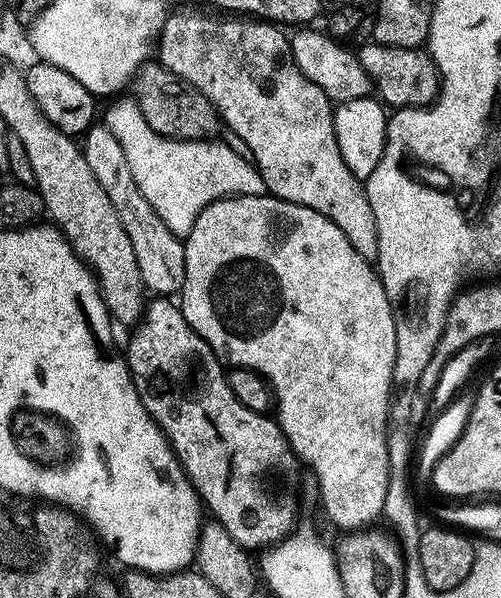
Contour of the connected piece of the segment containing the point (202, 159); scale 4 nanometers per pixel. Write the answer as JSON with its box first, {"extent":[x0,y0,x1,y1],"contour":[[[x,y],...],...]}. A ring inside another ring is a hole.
{"extent":[105,98,253,238],"contour":[[[115,98],[110,101],[111,104],[107,108],[107,120],[105,120],[105,127],[113,134],[113,138],[117,138],[117,142],[121,144],[121,150],[125,150],[125,162],[129,162],[129,170],[133,174],[133,182],[137,182],[137,190],[141,190],[141,194],[145,194],[145,202],[149,202],[149,206],[153,206],[153,210],[157,214],[157,218],[161,218],[161,222],[165,222],[165,226],[169,226],[169,230],[174,236],[185,238],[189,234],[189,230],[193,230],[193,222],[197,222],[197,218],[201,214],[201,210],[205,210],[205,206],[216,199],[219,187],[222,186],[222,176],[227,176],[230,172],[247,172],[252,171],[253,164],[246,155],[238,156],[233,149],[227,144],[222,144],[221,141],[215,140],[216,138],[172,138],[170,136],[162,136],[153,130],[153,126],[145,117],[139,105],[139,101],[134,98],[128,100],[119,100],[123,98]]]}

